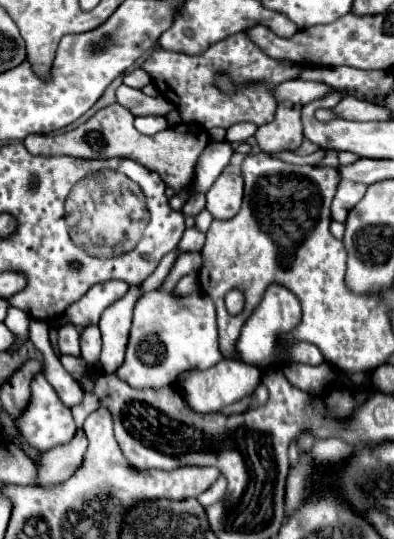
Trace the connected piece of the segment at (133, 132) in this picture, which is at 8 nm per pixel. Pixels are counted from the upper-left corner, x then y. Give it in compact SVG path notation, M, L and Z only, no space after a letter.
M112 104L96 112L88 122L80 124L78 128L48 136L48 134L30 134L24 138L24 146L34 156L74 156L74 158L90 158L90 160L106 160L106 158L130 158L148 170L160 174L160 178L170 186L174 192L182 192L194 180L194 170L198 164L200 154L204 152L210 136L200 124L186 124L180 122L176 126L168 126L166 130L144 136L134 128L134 114L120 104Z

